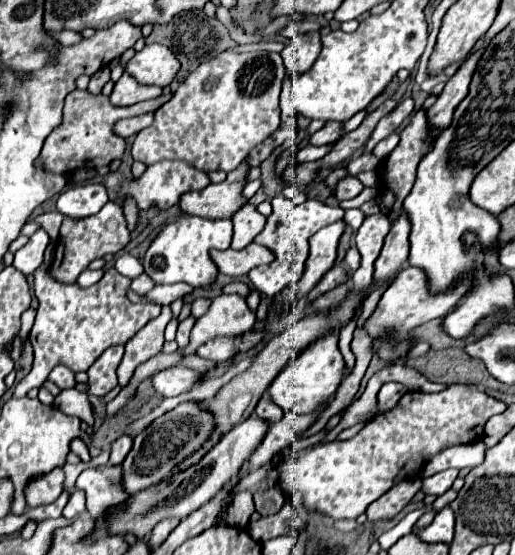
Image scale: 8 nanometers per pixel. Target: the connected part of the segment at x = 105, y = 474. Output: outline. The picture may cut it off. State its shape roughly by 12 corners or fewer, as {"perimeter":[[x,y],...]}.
{"perimeter":[[121,465],[85,469],[77,487],[99,519],[127,499]]}

